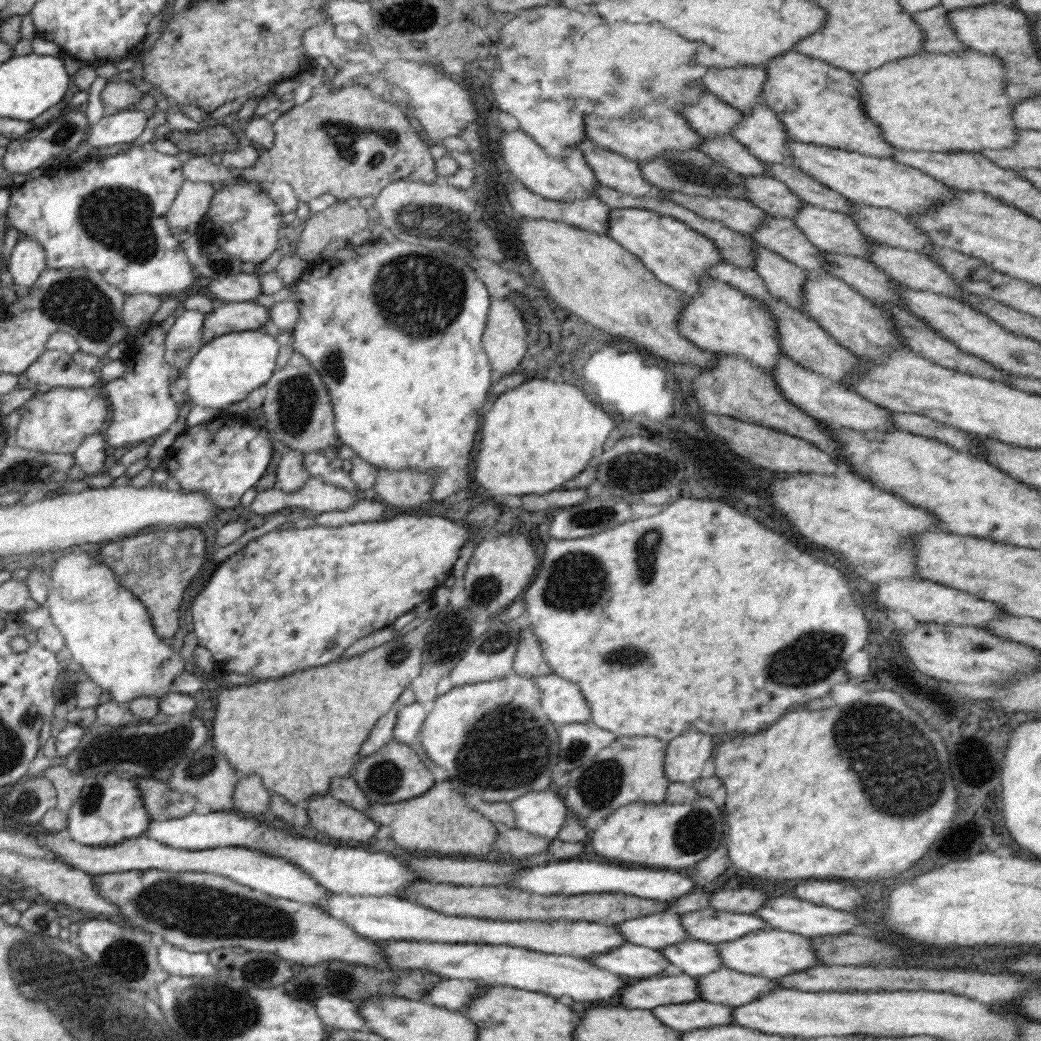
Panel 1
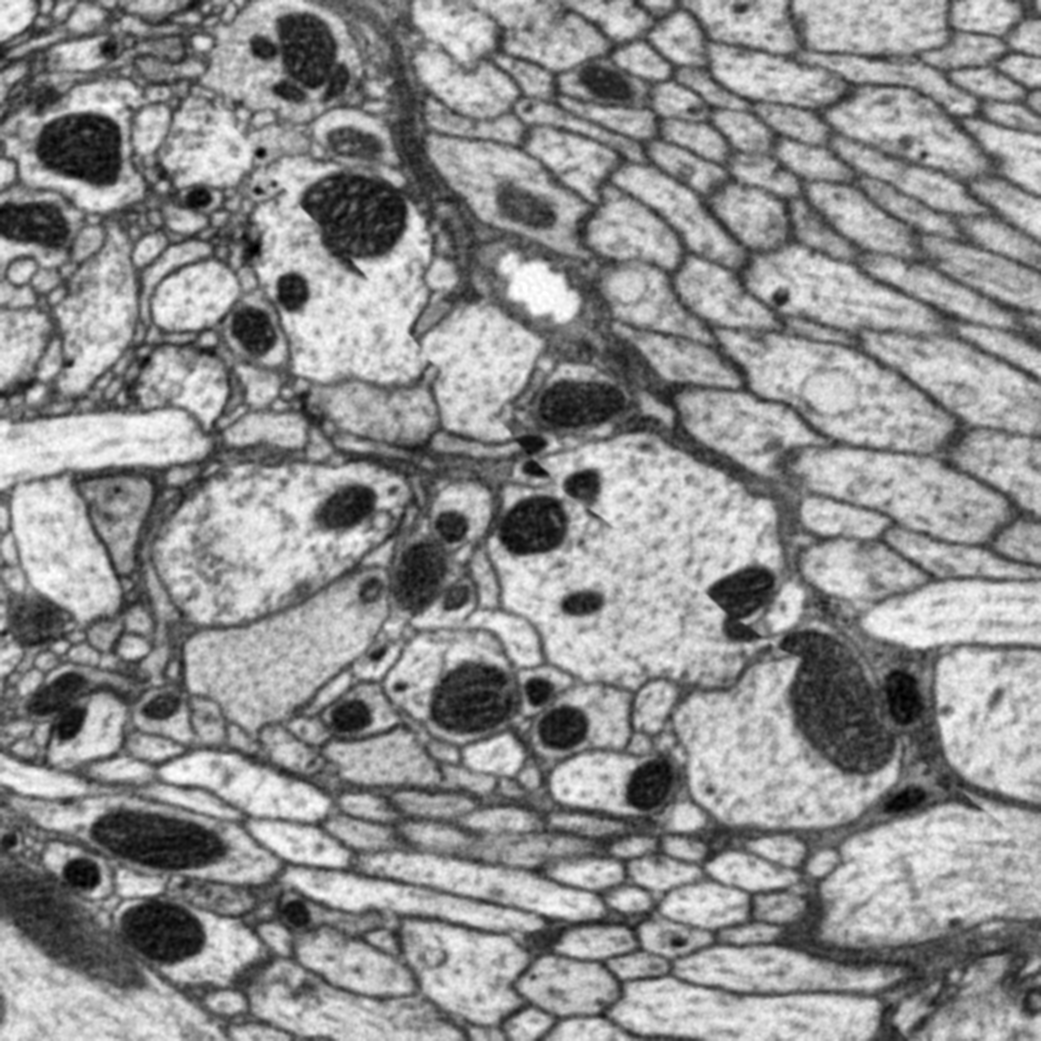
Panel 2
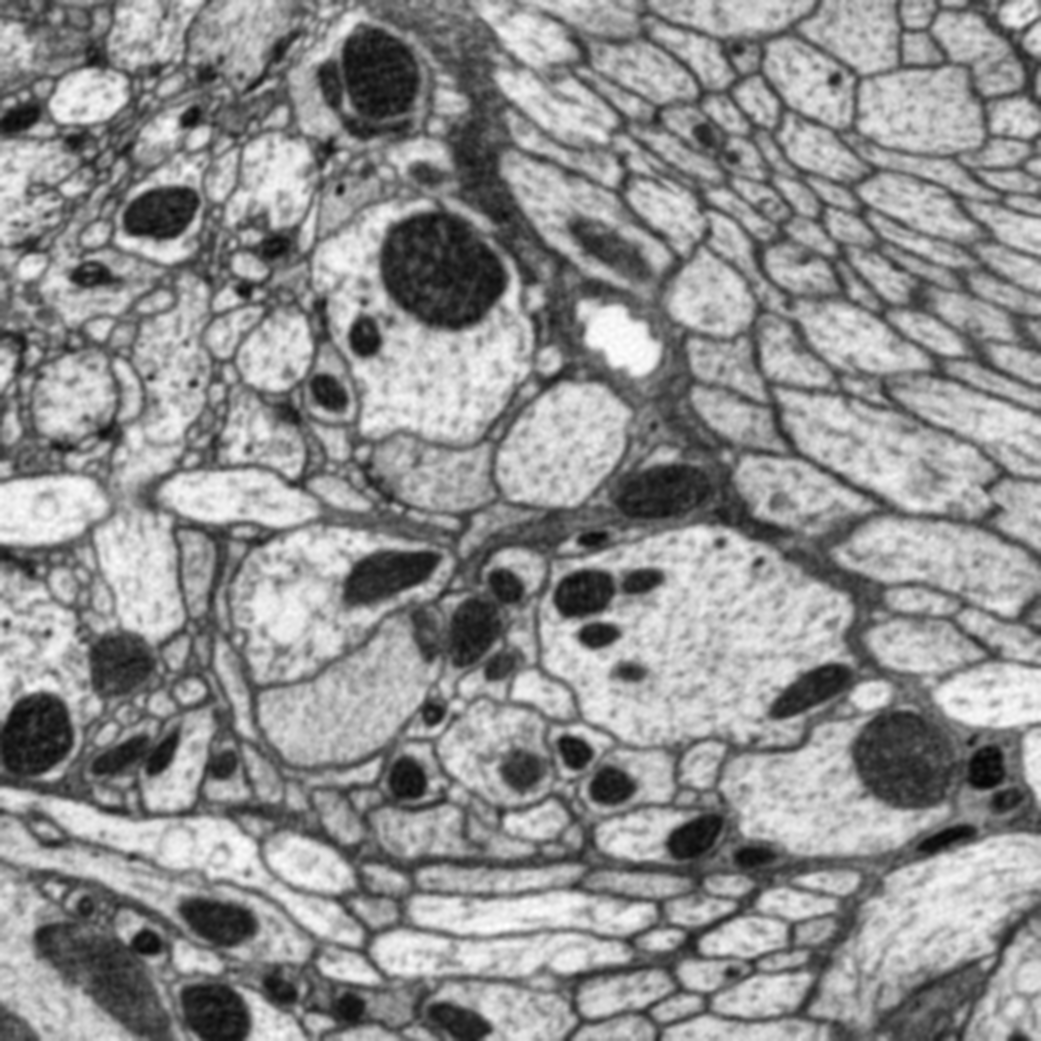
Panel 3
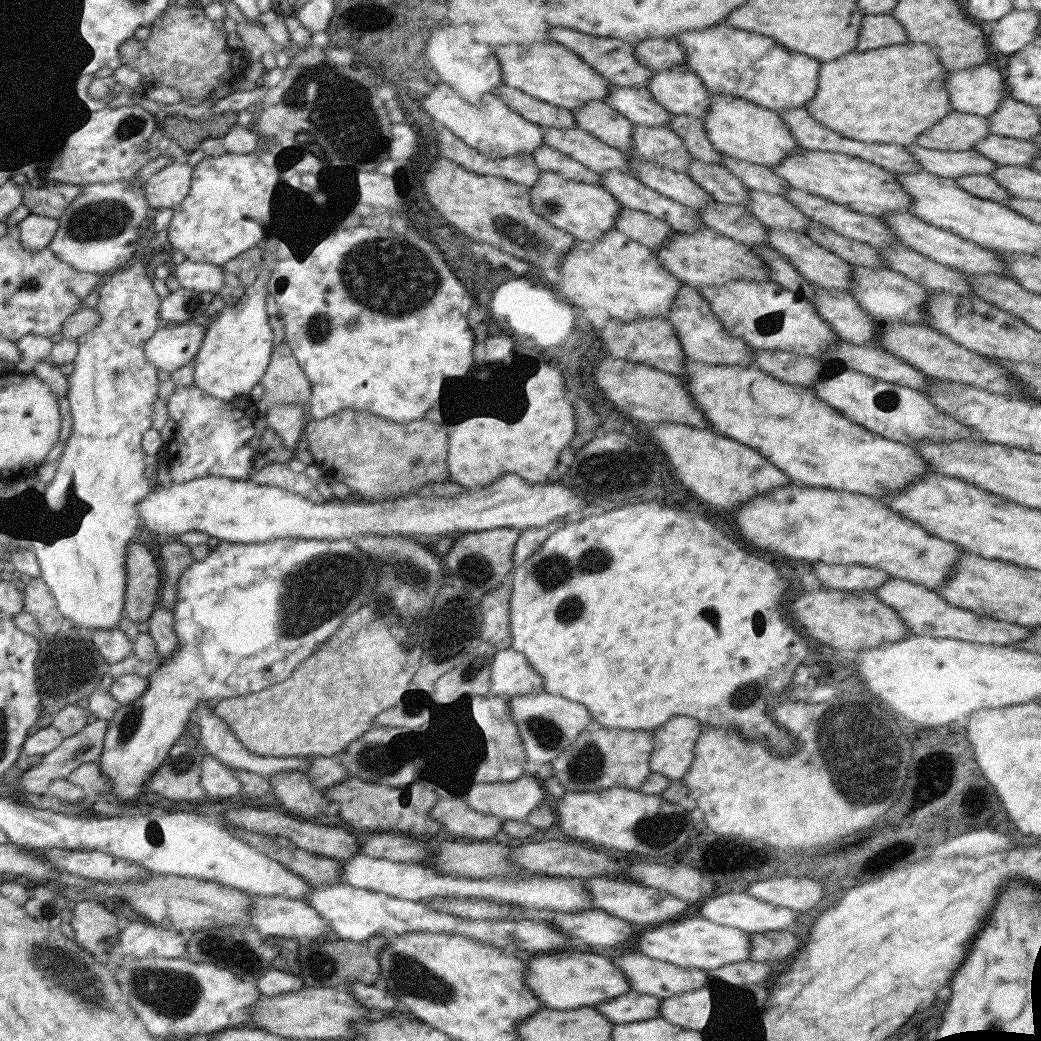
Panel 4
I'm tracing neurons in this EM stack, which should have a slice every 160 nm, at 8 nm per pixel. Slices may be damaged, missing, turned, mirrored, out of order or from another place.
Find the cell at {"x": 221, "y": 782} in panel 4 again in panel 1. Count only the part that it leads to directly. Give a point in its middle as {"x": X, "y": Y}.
{"x": 252, "y": 799}

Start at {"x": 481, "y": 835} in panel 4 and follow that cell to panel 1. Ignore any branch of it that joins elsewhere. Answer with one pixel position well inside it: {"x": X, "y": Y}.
{"x": 520, "y": 842}

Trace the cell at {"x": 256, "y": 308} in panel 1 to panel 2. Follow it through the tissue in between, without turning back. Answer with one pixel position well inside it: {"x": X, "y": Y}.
{"x": 192, "y": 252}

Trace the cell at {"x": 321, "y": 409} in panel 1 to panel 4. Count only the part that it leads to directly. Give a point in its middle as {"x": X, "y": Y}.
{"x": 284, "y": 383}

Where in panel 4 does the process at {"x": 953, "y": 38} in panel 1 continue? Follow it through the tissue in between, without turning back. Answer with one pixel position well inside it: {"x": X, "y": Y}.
{"x": 878, "y": 31}

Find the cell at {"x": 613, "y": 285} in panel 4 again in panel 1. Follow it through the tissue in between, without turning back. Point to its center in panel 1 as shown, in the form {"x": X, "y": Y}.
{"x": 722, "y": 319}

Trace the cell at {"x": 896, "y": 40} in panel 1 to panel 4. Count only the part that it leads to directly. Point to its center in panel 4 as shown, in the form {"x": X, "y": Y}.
{"x": 807, "y": 1}

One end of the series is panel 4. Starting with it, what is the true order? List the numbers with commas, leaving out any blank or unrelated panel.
4, 3, 2, 1

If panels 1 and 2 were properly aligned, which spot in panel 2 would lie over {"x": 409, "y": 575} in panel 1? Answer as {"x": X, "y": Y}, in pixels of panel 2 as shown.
{"x": 376, "y": 517}

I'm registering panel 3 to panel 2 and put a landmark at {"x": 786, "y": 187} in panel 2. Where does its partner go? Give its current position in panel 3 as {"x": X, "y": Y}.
{"x": 867, "y": 267}

